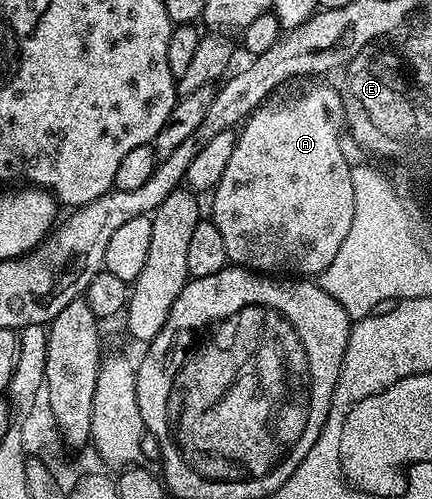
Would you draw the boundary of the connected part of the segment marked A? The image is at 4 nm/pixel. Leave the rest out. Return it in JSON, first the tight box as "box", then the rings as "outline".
{"box":[212,84,350,278],"outline":[[[318,84],[303,96],[283,104],[274,98],[250,113],[241,125],[232,158],[228,158],[228,166],[224,166],[224,174],[212,190],[212,219],[224,238],[226,259],[231,265],[249,268],[259,274],[314,278],[329,266],[332,258],[336,258],[349,228],[347,223],[340,222],[340,196],[350,190],[346,166],[338,149],[341,114],[337,93],[337,87],[325,88]]]}

